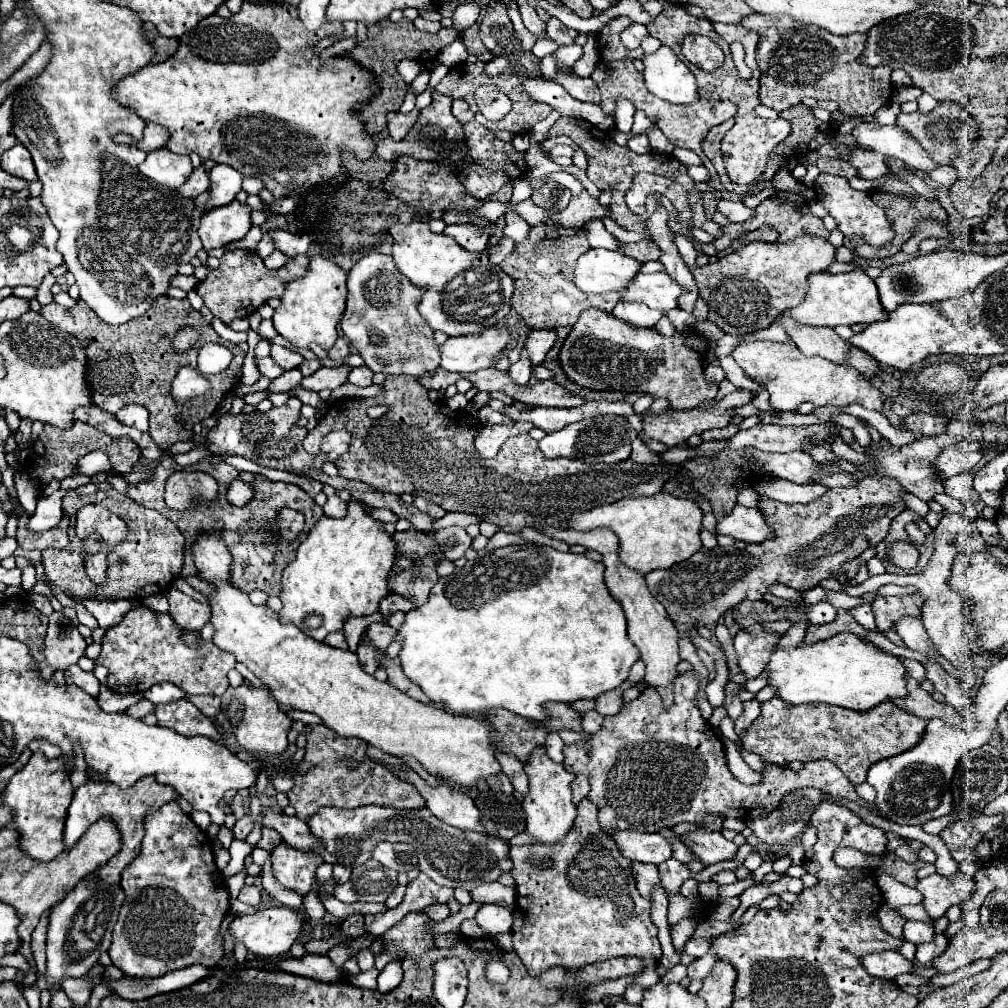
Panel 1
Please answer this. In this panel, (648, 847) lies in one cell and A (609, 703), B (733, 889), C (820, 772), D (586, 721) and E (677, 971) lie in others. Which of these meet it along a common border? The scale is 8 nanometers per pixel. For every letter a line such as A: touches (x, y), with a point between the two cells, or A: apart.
A: apart
B: apart
C: touches (632, 830)
D: apart
E: apart

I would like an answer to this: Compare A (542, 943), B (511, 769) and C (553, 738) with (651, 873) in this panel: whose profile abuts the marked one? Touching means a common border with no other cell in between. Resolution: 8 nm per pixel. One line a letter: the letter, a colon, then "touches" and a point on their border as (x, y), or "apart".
A: touches (635, 883)
B: apart
C: apart

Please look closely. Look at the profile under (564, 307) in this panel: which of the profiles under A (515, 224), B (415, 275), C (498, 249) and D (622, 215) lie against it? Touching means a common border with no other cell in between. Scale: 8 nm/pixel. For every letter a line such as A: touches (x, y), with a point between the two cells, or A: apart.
A: touches (524, 238)
B: touches (513, 283)
C: touches (509, 254)
D: apart

